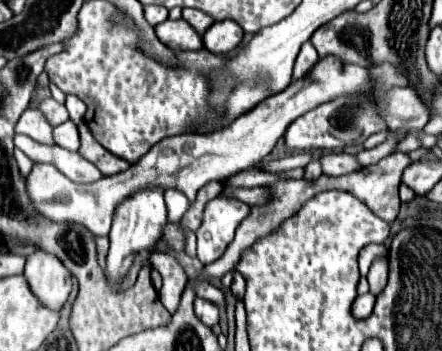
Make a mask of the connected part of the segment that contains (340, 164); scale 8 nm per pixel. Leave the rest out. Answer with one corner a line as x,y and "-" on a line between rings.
324,153
320,157
320,165
322,165
322,171
324,175
346,175
346,173
352,173
356,169
360,169
360,165
356,163
354,155
350,153

